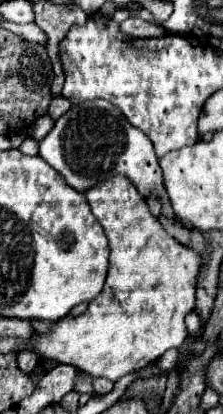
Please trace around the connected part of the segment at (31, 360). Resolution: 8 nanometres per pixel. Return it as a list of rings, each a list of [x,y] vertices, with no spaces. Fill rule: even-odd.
[[[31,348],[23,350],[17,357],[18,367],[25,373],[31,373],[39,362],[38,355]]]

